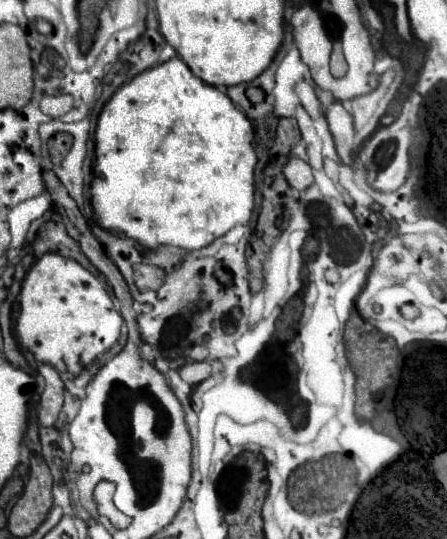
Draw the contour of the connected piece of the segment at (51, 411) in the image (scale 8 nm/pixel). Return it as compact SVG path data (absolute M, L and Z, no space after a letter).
M39 364L39 374L45 378L45 390L39 402L39 422L41 426L53 426L63 406L65 384L59 378L59 372L55 372L49 364Z

